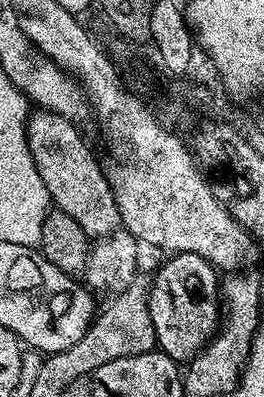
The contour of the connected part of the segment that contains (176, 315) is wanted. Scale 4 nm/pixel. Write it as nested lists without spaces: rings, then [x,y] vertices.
[[[182,252],[181,254],[173,254],[164,258],[165,262],[156,270],[156,275],[151,275],[150,285],[148,287],[148,303],[150,304],[150,324],[154,324],[154,336],[156,337],[156,345],[159,350],[166,356],[170,356],[178,364],[187,364],[216,337],[218,327],[222,321],[222,282],[218,276],[218,270],[202,256],[195,255],[194,252]]]

